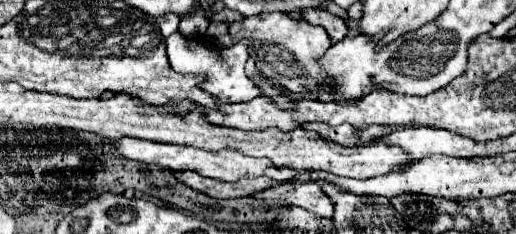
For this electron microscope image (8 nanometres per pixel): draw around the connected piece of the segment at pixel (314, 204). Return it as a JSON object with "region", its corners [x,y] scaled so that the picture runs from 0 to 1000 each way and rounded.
{"region":[[[556,778],[556,786],[537,786],[529,803],[537,803],[537,846],[552,855],[556,872],[583,880],[599,906],[626,923],[626,932],[645,923],[641,855],[630,838],[630,821],[610,778],[591,778],[591,786]]]}

